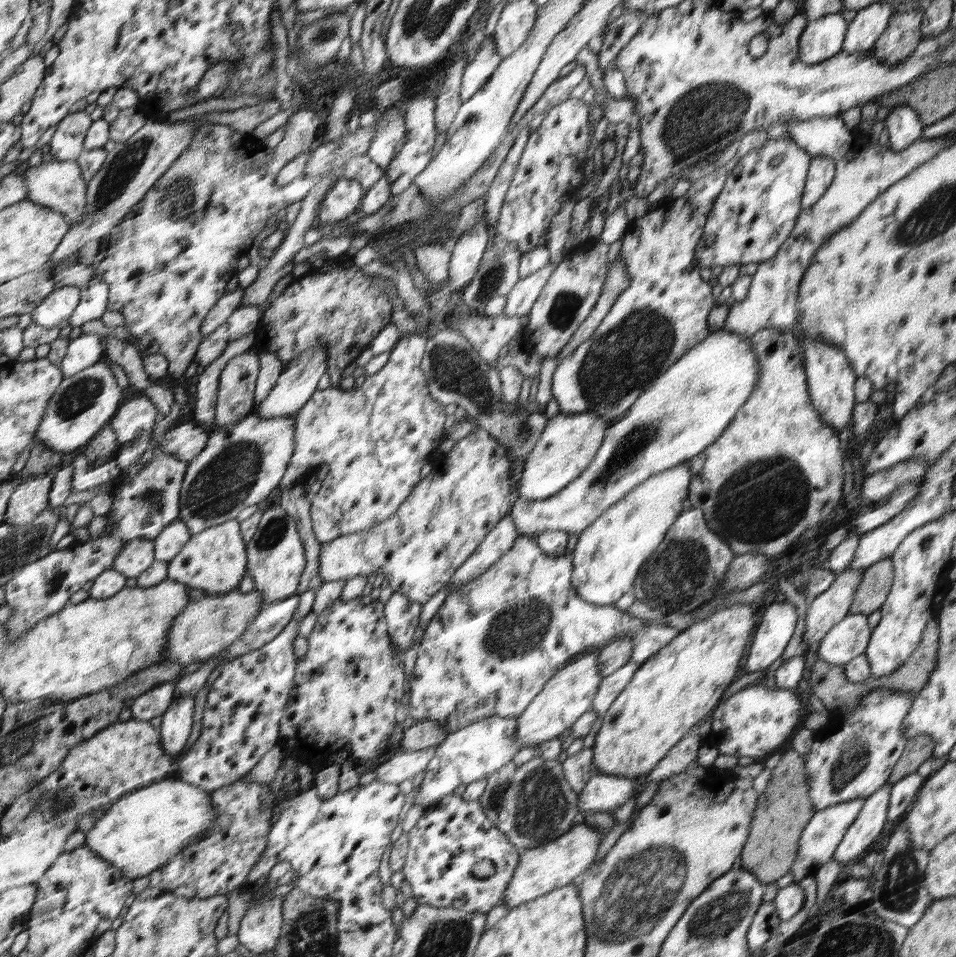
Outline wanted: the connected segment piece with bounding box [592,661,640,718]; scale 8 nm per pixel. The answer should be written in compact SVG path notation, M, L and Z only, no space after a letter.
M628 662L625 666L618 668L613 674L603 678L601 687L598 688L597 696L594 697L592 710L599 717L604 717L610 705L616 701L616 698L624 691L624 688L632 681L640 665L634 662Z

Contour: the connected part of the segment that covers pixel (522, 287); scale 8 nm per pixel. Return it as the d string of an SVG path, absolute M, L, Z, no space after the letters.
M549 262L529 276L519 278L507 294L507 301L502 315L514 317L528 315L554 269L555 264Z

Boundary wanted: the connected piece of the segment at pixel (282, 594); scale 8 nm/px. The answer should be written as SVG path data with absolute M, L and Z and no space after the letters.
M280 505L265 509L258 522L256 532L247 542L249 551L248 574L254 580L255 590L264 596L264 602L271 603L286 599L296 592L300 574L306 566L302 540L296 529L296 522Z

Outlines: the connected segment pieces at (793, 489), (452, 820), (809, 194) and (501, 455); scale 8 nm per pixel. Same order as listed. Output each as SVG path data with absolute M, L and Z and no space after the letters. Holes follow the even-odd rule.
M768 327L750 337L762 372L758 386L733 422L722 432L721 438L701 455L688 460L691 474L688 506L702 508L705 520L710 520L710 528L714 528L718 537L730 544L736 555L755 552L772 557L772 554L784 552L803 530L824 522L840 500L846 476L846 444L842 442L840 460L840 438L813 407L811 392L806 386L805 362L802 362L805 352L802 352L802 346L796 342L794 335L788 329Z
M450 795L440 802L430 805L422 813L418 822L409 830L409 847L402 868L406 882L410 884L412 896L420 904L433 907L452 907L464 912L487 913L500 904L506 887L513 878L514 869L519 865L522 850L510 844L508 837L496 828L484 814L479 800L465 800L460 796ZM478 860L491 860L496 865L494 874L488 877L475 877L472 866Z
M816 156L810 164L810 173L806 180L802 211L812 209L822 199L834 178L834 159L829 156Z
M476 428L475 431L466 436L466 438L456 441L456 444L454 444L452 450L448 452L448 456L446 456L441 468L434 470L430 469L429 473L424 475L422 482L420 482L418 486L414 487L414 490L412 490L412 492L408 495L408 498L406 498L406 500L400 504L398 510L396 510L396 512L394 512L390 518L383 520L380 524L373 526L368 530L363 530L352 534L345 534L344 536L339 536L330 542L321 543L321 550L318 558L318 572L321 580L324 583L339 580L346 581L354 576L364 575L368 577L369 574L378 572L379 580L384 578L388 579L389 585L391 586L393 592L402 593L404 596L406 596L406 598L408 598L408 600L412 600L424 605L431 598L431 596L434 596L436 592L438 592L447 584L447 582L449 582L450 579L453 578L453 575L456 574L458 568L460 568L462 563L464 563L465 560L477 550L480 544L484 542L485 536L493 530L496 524L498 524L500 520L504 519L505 516L508 516L510 506L512 506L512 500L510 500L510 490L512 490L510 476L512 476L512 472L510 472L510 460L506 458L506 452L508 451L504 449L504 446L498 444L498 441L493 436L489 435L489 432L486 432L481 428Z

